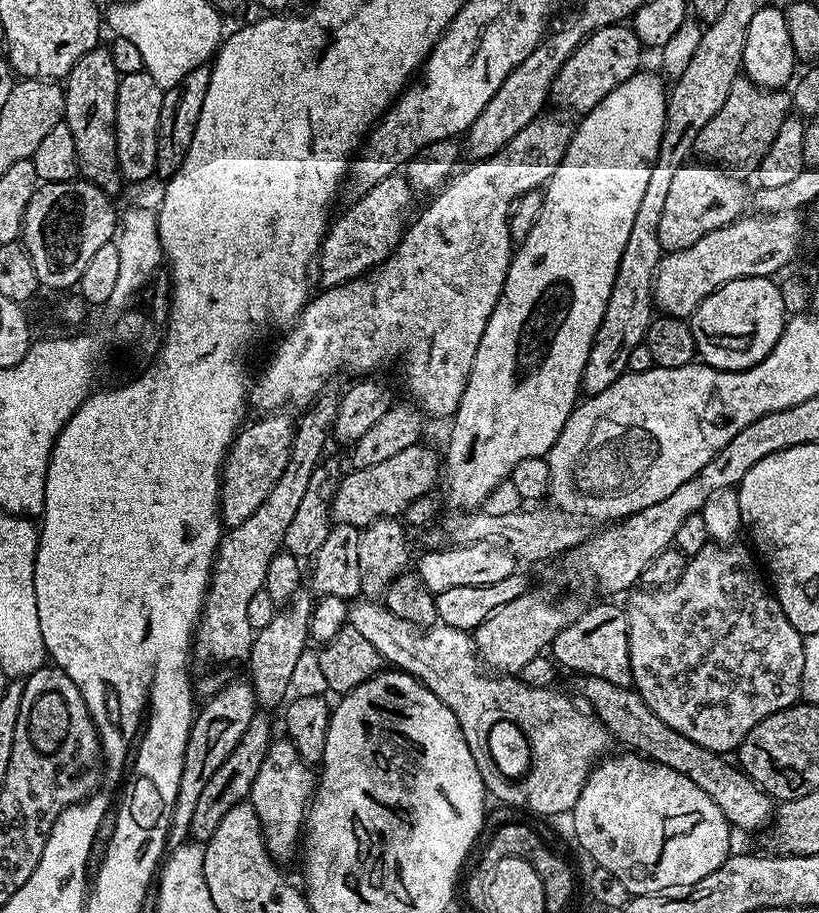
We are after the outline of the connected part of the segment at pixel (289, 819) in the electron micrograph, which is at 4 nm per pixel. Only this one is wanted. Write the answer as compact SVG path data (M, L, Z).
M273 739L266 754L266 762L262 762L258 778L254 778L250 797L250 802L258 814L258 822L264 831L264 845L273 860L285 862L284 860L290 859L295 852L297 855L298 845L302 840L302 829L306 824L310 801L317 783L313 769L305 764L291 740Z

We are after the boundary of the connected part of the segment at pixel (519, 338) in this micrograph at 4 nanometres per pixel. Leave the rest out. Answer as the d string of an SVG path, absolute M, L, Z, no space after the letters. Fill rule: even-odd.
M641 70L635 72L631 78L626 82L622 82L622 86L615 88L610 94L606 94L606 98L598 106L594 106L594 110L583 113L582 119L584 120L579 125L575 125L572 141L570 146L566 150L566 154L562 158L562 162L554 170L554 174L548 180L546 187L543 189L544 201L542 202L542 210L538 214L538 218L534 222L534 226L526 234L524 241L515 249L512 264L508 267L508 277L504 283L504 289L502 294L498 298L498 302L494 306L494 314L490 314L490 322L486 322L486 330L482 334L482 342L478 342L478 354L474 354L474 366L470 370L470 378L466 382L466 390L462 396L462 402L458 406L456 415L451 417L450 424L452 429L448 432L448 449L443 449L442 452L442 488L444 484L444 496L448 499L448 504L452 508L460 508L458 510L476 510L484 504L487 497L495 490L498 485L504 480L509 479L514 470L514 466L518 466L518 462L522 462L522 458L534 458L535 456L547 457L548 452L554 446L554 442L558 438L558 434L564 428L566 418L572 412L572 409L576 407L578 403L578 397L581 395L582 389L580 387L580 379L584 373L584 367L586 366L586 358L590 354L592 349L592 343L594 338L598 334L598 326L602 326L602 318L606 314L606 302L610 302L610 290L614 286L614 278L616 277L616 271L618 270L618 262L622 258L622 250L626 250L626 238L630 238L630 229L634 226L634 217L638 215L638 202L640 201L640 195L646 191L646 182L650 182L650 176L648 175L651 164L656 161L656 155L658 154L658 146L660 145L660 139L662 138L662 130L664 129L664 119L666 118L666 112L668 110L668 97L666 95L666 84L659 80L652 72L647 70Z

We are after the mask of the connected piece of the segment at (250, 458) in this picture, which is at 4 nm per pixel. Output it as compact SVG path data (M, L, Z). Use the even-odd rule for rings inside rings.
M268 414L257 424L241 427L228 450L220 490L222 520L228 528L242 526L242 522L246 522L246 518L250 518L250 514L270 498L270 490L274 490L278 478L282 478L282 470L286 470L286 462L292 453L294 420L280 415L284 414Z

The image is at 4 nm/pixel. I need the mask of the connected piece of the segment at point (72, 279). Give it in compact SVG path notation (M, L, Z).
M83 178L57 184L44 182L37 187L34 198L30 198L30 206L26 206L22 243L30 254L30 262L34 262L34 274L38 274L45 289L79 285L82 270L86 270L90 258L94 258L99 248L109 244L118 231L118 211L112 202L111 195Z

